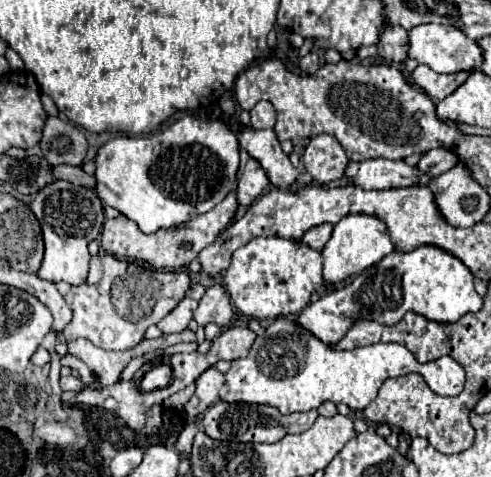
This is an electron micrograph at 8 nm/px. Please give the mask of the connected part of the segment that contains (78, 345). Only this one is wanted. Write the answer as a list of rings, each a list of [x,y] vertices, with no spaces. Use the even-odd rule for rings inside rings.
[[[184,330],[178,334],[162,334],[160,338],[154,338],[154,340],[144,338],[140,344],[136,344],[128,350],[122,350],[122,352],[106,352],[106,350],[100,350],[98,346],[94,346],[90,340],[78,338],[78,340],[68,342],[68,352],[72,356],[80,358],[104,386],[112,386],[118,382],[120,372],[126,368],[126,364],[132,358],[154,352],[158,348],[168,348],[178,342],[194,342],[194,340],[196,340],[196,334],[192,330]]]

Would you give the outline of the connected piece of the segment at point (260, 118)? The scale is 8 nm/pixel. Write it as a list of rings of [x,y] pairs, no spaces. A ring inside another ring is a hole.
[[[260,100],[252,110],[252,126],[254,128],[274,128],[276,124],[276,110],[268,100]]]

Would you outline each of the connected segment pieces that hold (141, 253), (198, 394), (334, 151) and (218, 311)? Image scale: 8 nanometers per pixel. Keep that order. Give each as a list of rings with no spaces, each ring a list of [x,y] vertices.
[[[230,192],[224,202],[216,204],[210,212],[206,214],[198,214],[194,216],[192,220],[184,222],[182,226],[176,226],[176,228],[170,228],[170,230],[158,230],[154,234],[144,234],[138,230],[136,222],[128,220],[126,216],[118,216],[114,220],[108,220],[102,228],[102,248],[116,256],[118,260],[140,260],[144,264],[148,264],[150,268],[166,268],[166,270],[172,270],[172,268],[182,268],[186,266],[188,262],[192,262],[198,252],[202,248],[206,248],[210,242],[216,240],[216,236],[232,222],[234,214],[236,214],[236,208],[238,208],[238,202],[236,202],[236,192]]]
[[[214,366],[204,370],[196,380],[194,396],[184,406],[188,420],[202,416],[218,400],[218,392],[222,386],[224,386],[224,374],[222,372],[218,372]]]
[[[320,134],[312,138],[306,146],[302,162],[306,166],[306,172],[314,178],[314,182],[324,184],[344,176],[348,156],[334,136]]]
[[[212,284],[206,290],[206,294],[200,298],[200,304],[194,312],[194,320],[198,322],[198,326],[206,326],[208,322],[214,322],[222,328],[232,320],[232,316],[234,312],[232,312],[230,296],[222,284]]]

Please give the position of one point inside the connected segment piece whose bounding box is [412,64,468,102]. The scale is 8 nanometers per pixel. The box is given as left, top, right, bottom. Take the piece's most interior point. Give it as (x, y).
(437, 86)

